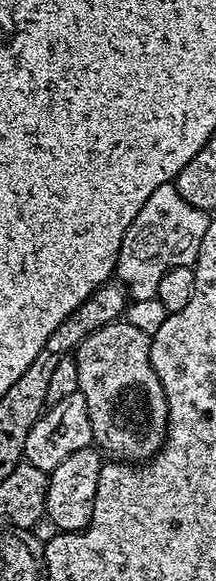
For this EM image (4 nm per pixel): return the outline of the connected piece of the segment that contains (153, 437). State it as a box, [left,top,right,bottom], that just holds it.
[75,321,167,461]

